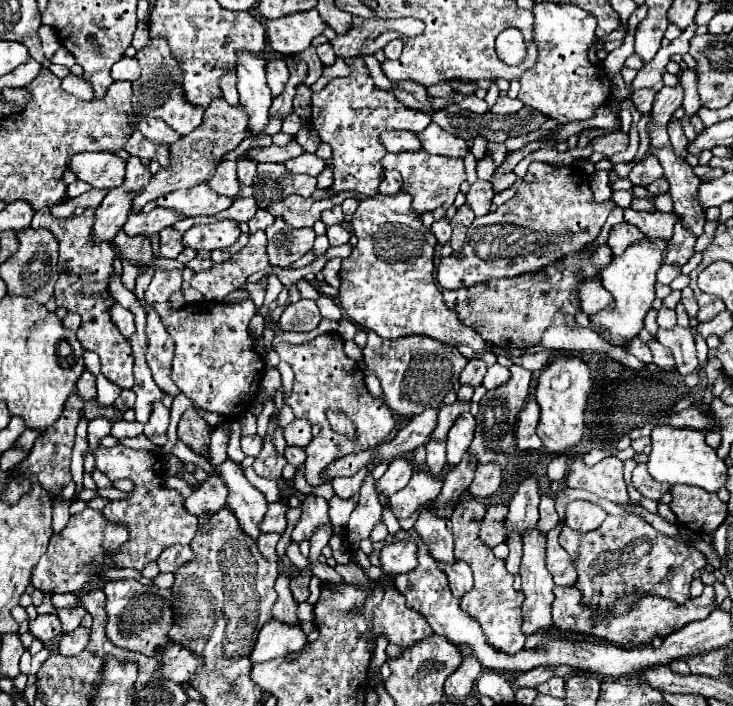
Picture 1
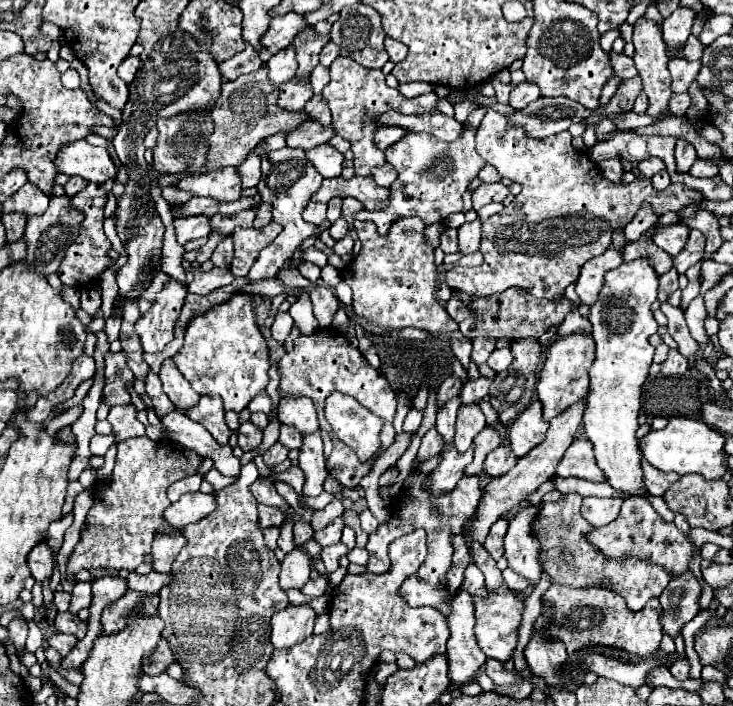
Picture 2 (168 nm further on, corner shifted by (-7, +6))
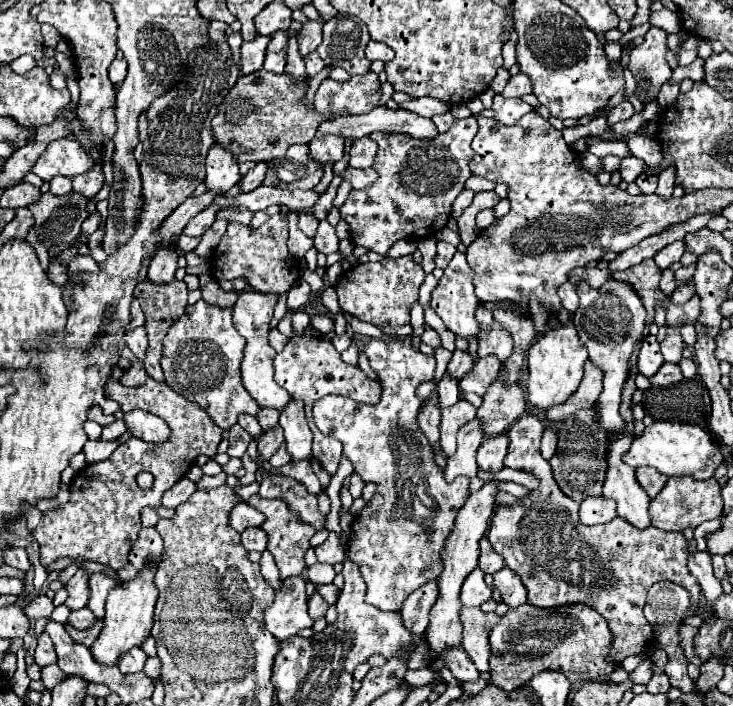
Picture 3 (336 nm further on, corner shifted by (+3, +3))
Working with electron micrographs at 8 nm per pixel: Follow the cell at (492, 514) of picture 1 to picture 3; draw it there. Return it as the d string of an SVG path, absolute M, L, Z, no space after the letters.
M484 537L480 541L480 561L478 561L478 567L484 571L484 573L496 573L500 567L504 567L504 561L500 559L500 555L496 555L496 551L492 551L492 545L488 543L488 539Z

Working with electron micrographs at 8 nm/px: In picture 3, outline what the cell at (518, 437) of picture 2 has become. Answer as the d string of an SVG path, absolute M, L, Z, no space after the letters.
M524 413L508 431L508 455L504 459L504 467L520 469L520 471L532 471L540 477L540 487L534 489L528 497L520 499L516 505L498 505L496 513L490 521L488 539L498 555L502 555L504 563L516 571L522 577L524 587L528 589L528 603L536 607L556 607L566 603L584 603L592 609L596 609L610 625L610 631L614 635L614 647L610 651L610 661L620 663L628 655L642 653L642 649L650 643L652 637L652 625L646 621L642 607L646 605L646 593L648 589L658 581L678 581L678 585L686 587L692 595L692 609L690 615L698 609L700 601L700 585L688 571L688 541L682 533L676 531L660 531L656 527L646 527L640 531L638 527L628 525L626 519L612 519L612 523L586 527L578 521L578 503L574 503L572 497L564 495L558 483L554 481L552 467L548 461L540 455L540 437L544 433L544 423L536 415Z

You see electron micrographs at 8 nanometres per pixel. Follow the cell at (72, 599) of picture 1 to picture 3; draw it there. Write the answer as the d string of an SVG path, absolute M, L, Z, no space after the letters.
M38 595L38 597L24 609L24 613L26 613L28 619L50 617L52 611L54 611L54 603L52 603L52 599L50 599L48 595Z

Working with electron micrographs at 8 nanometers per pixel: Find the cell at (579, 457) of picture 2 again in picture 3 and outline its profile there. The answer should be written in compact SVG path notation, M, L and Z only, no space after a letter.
M546 429L542 435L542 447L540 447L540 453L546 461L550 461L556 455L556 443L558 443L558 437L554 429Z

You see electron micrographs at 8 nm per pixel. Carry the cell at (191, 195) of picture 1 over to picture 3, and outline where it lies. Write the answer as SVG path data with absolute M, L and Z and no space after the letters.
M212 145L206 157L206 191L216 191L218 195L226 195L230 187L240 181L238 163L232 159L228 151L218 145Z

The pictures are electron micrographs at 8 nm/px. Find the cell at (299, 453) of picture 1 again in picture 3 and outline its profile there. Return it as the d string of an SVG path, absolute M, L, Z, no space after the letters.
M262 407L262 411L256 415L256 419L258 419L262 431L268 431L268 429L272 429L272 427L278 427L278 415L280 415L278 411Z

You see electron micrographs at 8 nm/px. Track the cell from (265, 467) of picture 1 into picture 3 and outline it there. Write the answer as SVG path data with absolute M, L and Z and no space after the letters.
M276 427L276 429L272 429L272 431L266 431L266 433L262 435L262 439L258 441L258 453L260 453L262 461L268 463L270 457L278 451L278 447L280 447L282 443L284 443L284 435L282 435L280 427Z

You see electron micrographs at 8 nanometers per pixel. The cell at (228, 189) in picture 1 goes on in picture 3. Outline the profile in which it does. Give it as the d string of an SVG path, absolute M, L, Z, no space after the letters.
M256 163L256 167L254 169L250 169L242 179L240 179L240 189L244 191L244 193L248 193L248 191L254 191L256 187L260 187L262 185L262 181L264 181L264 175L266 175L266 167L268 167L268 163Z

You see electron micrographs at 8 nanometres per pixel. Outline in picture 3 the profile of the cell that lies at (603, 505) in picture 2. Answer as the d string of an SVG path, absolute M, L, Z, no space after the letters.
M586 497L580 503L580 523L600 525L616 517L616 501L606 497Z

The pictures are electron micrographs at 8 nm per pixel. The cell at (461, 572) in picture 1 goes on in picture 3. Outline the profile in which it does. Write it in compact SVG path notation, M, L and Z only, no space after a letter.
M474 569L466 577L466 581L462 585L462 593L460 593L462 605L466 605L466 607L480 607L490 597L492 597L492 591L484 583L484 573L480 569Z

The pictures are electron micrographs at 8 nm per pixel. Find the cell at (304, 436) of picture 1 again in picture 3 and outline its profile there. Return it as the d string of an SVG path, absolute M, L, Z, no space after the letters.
M242 291L242 293L238 293L238 301L236 301L232 311L234 311L234 325L240 331L240 335L246 339L244 359L242 359L242 383L248 389L248 393L262 407L282 411L290 403L292 397L288 395L288 391L284 391L284 387L280 387L276 383L274 371L272 371L272 361L276 357L276 351L268 345L268 329L270 329L270 319L274 315L276 301L278 301L278 297L270 295L270 293Z

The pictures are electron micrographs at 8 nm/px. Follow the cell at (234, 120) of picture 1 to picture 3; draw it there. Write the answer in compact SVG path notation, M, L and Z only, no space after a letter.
M264 69L242 75L236 87L228 93L228 99L220 103L216 119L212 119L212 131L220 147L228 147L236 161L272 161L284 157L294 143L310 143L318 125L336 115L318 113L304 107L304 83L294 83L286 73L268 73Z

